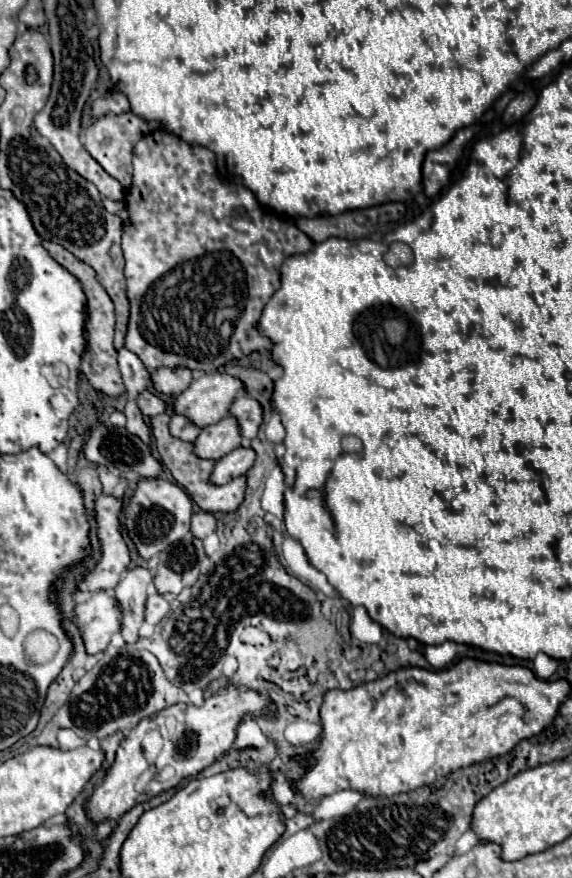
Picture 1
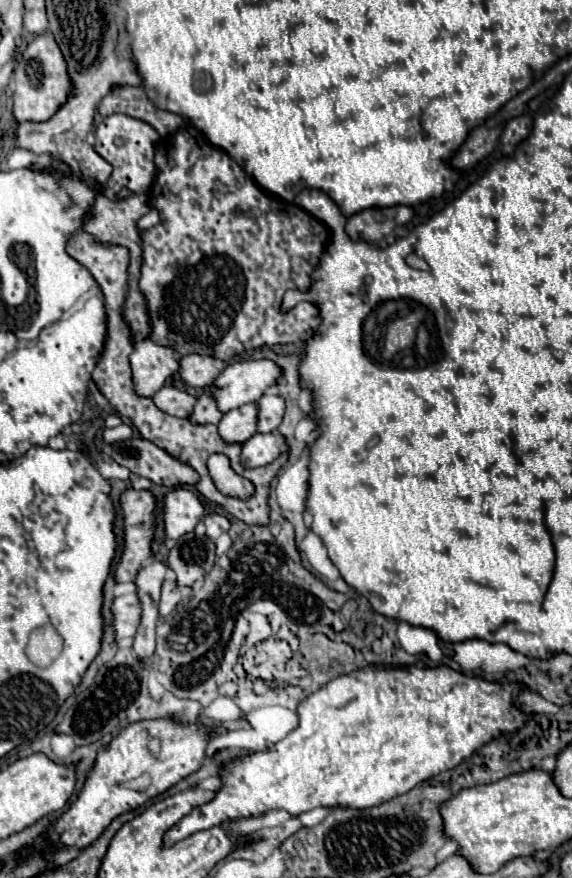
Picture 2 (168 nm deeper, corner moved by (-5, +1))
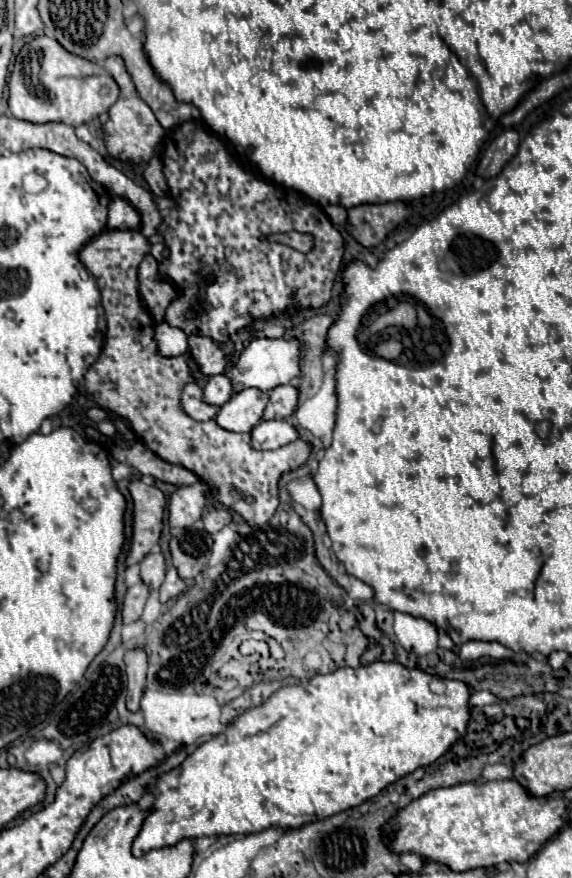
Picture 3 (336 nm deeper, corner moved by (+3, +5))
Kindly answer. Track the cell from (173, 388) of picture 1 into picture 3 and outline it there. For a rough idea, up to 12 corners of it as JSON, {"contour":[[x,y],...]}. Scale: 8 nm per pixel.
{"contour":[[188,336],[190,356],[206,376],[222,374],[226,358],[210,338]]}

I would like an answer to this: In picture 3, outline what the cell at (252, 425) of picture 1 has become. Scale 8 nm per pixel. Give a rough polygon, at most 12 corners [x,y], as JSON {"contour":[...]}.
{"contour":[[272,388],[262,420],[284,420],[296,408],[298,390]]}

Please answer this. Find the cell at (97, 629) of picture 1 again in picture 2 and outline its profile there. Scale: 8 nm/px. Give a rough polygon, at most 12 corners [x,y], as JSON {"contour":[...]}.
{"contour":[[136,594],[114,598],[116,640],[134,636],[142,616]]}

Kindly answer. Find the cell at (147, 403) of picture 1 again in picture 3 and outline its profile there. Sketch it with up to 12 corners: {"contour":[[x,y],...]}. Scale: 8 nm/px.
{"contour":[[194,382],[184,386],[180,406],[194,420],[210,420],[218,406],[202,402]]}

